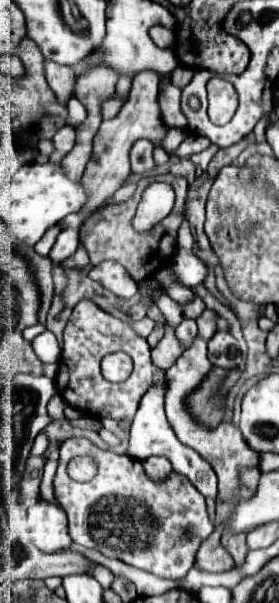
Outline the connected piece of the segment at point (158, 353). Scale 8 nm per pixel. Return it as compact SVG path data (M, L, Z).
M166 327L164 339L152 349L152 361L162 369L170 369L174 365L174 361L182 355L182 351L184 351L182 345L174 337L174 329Z

